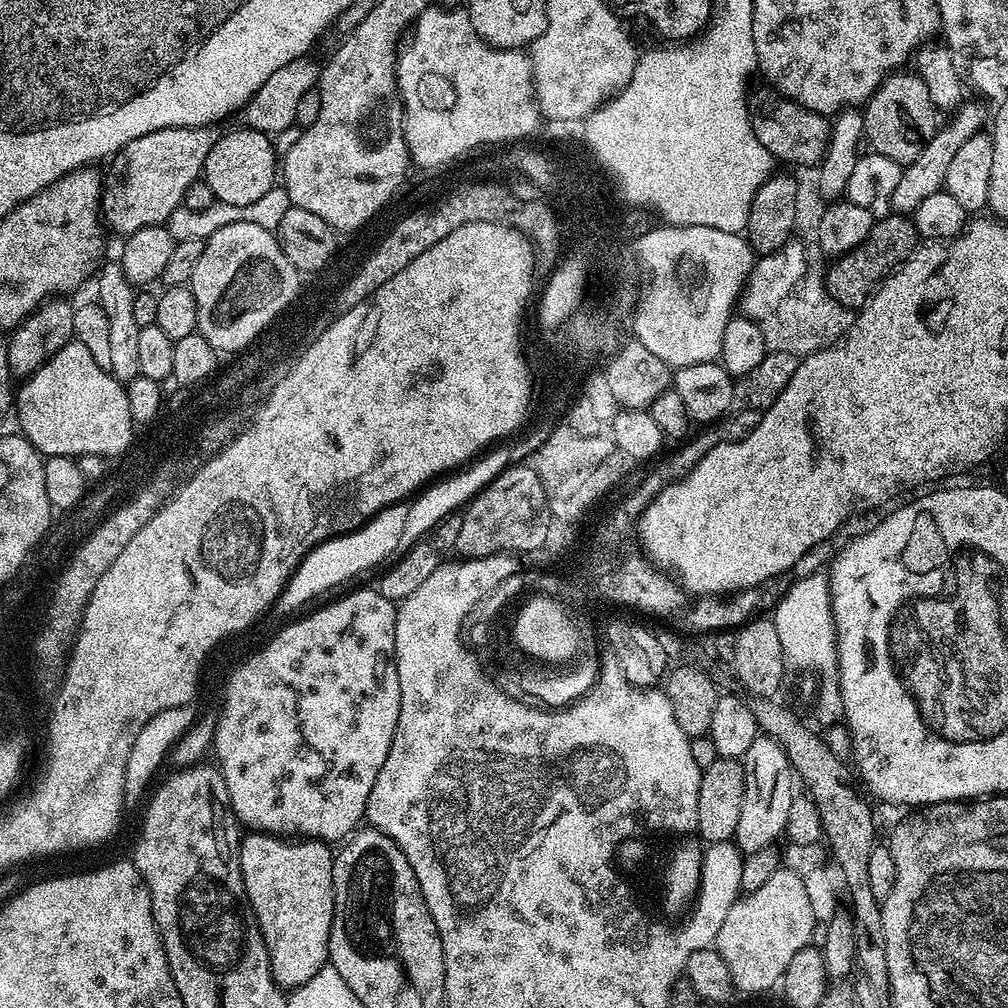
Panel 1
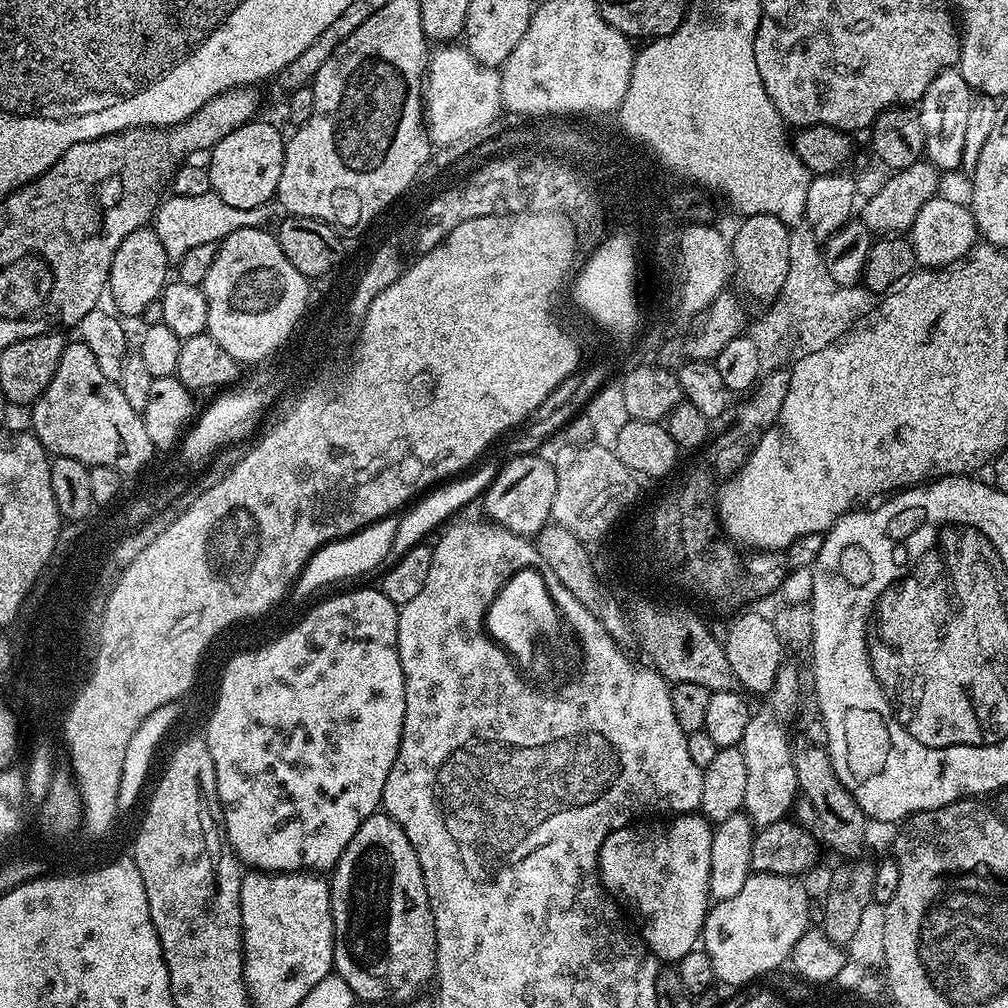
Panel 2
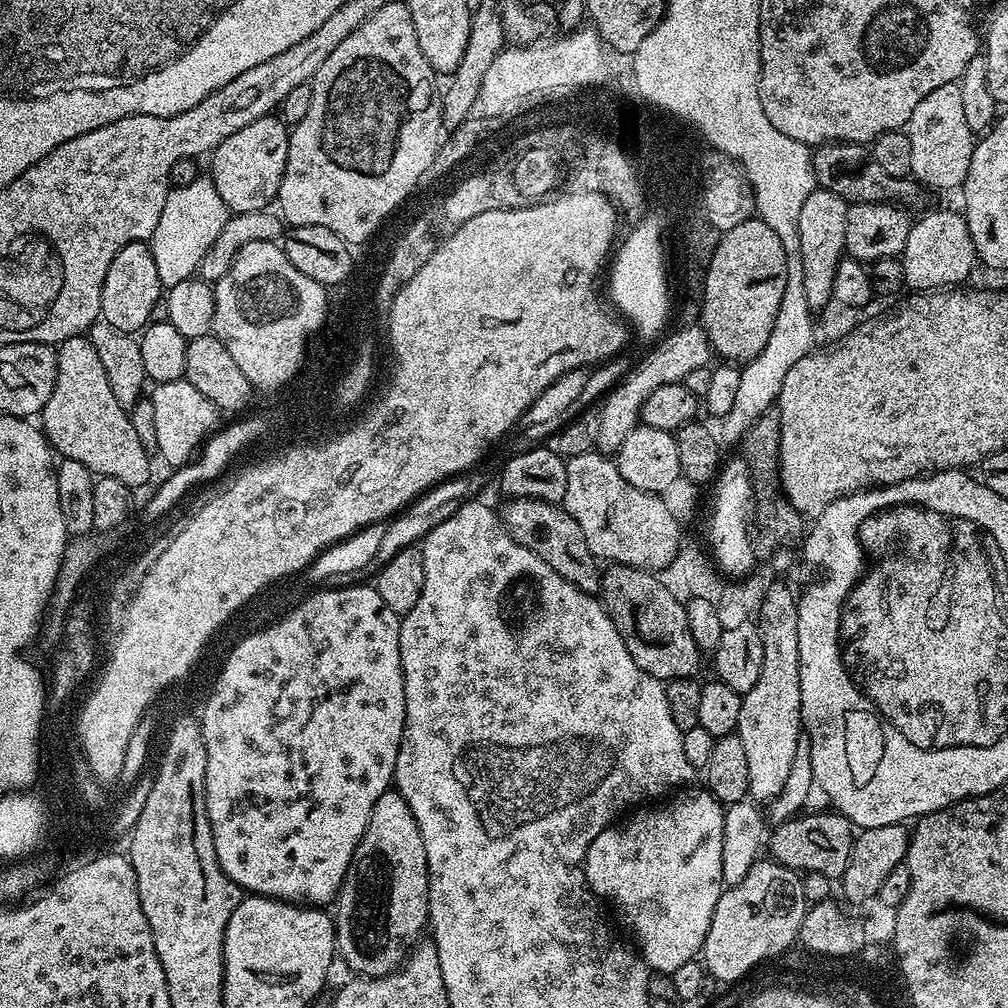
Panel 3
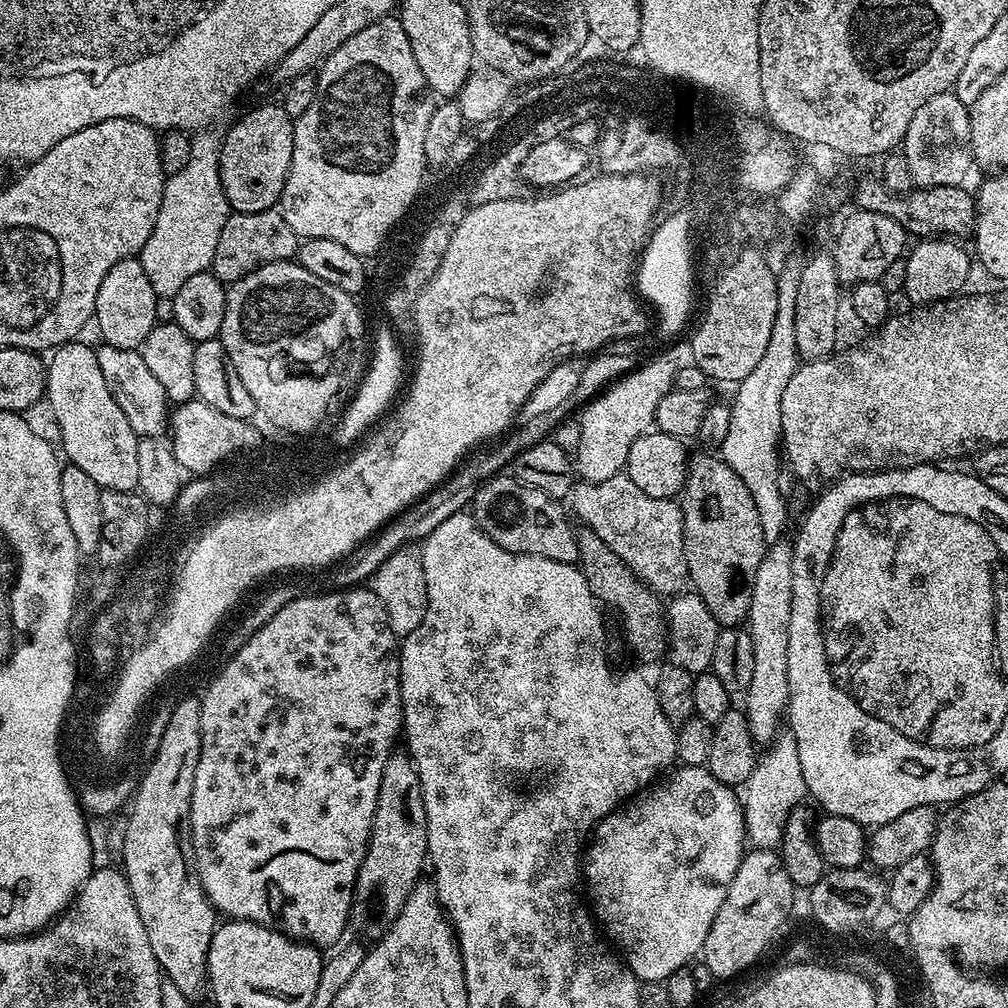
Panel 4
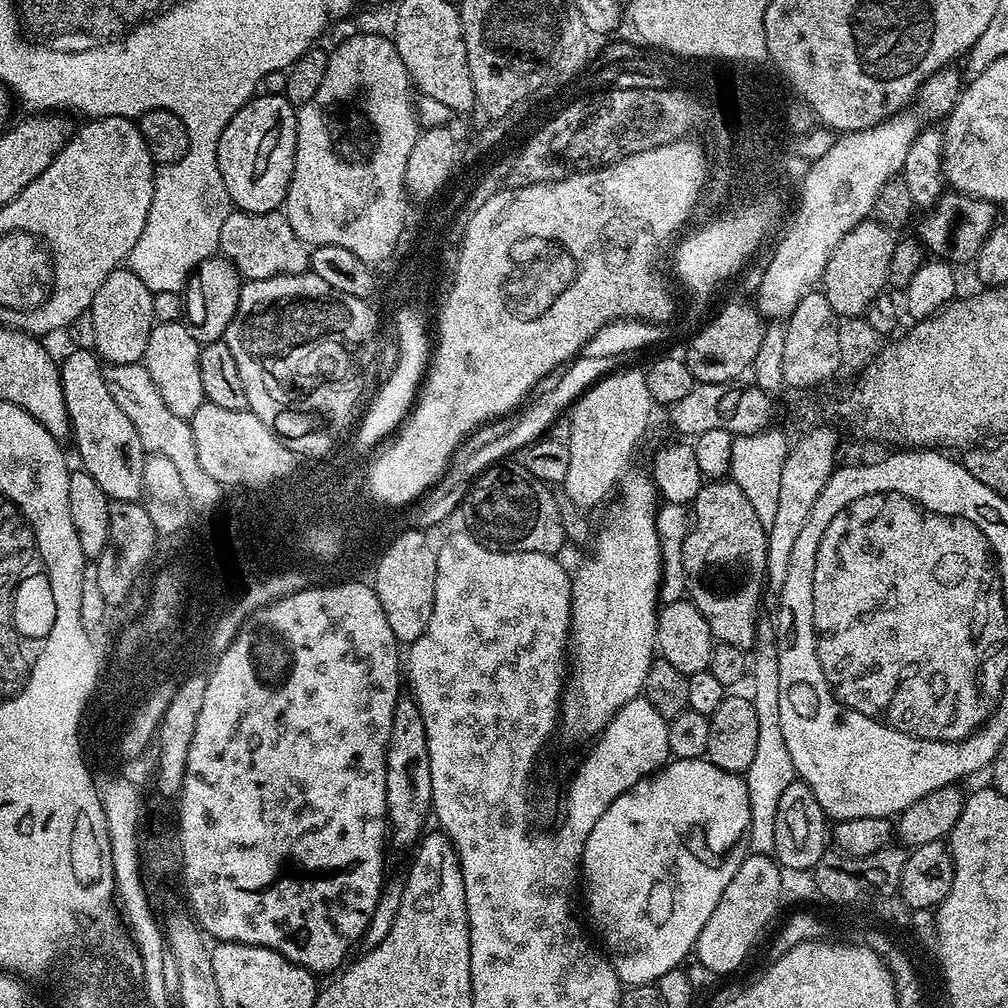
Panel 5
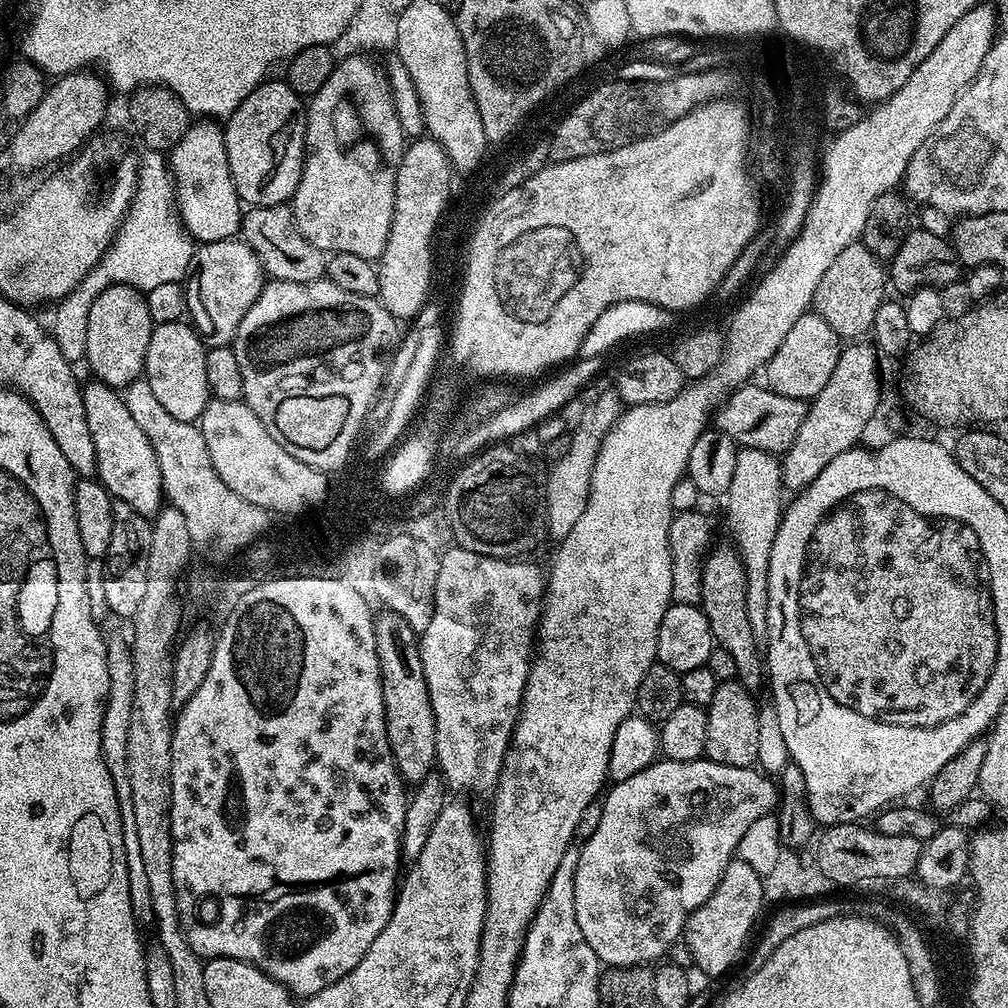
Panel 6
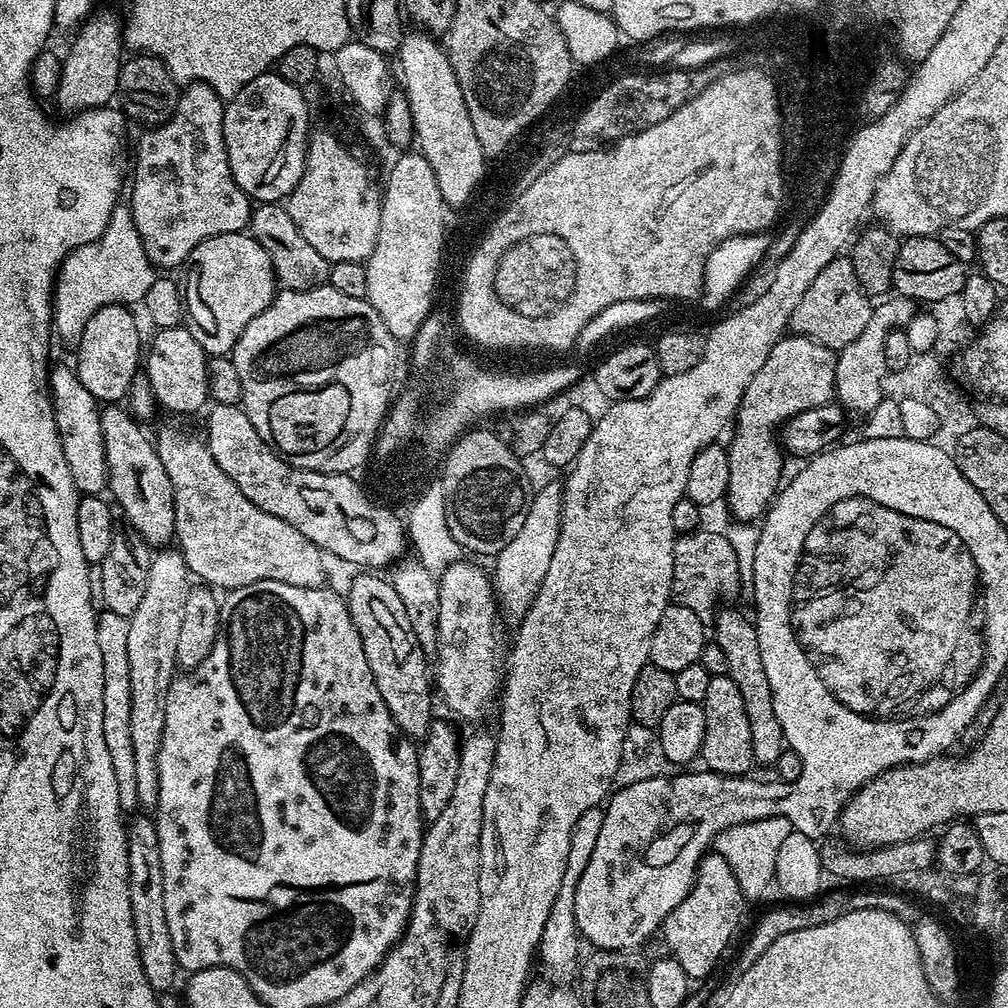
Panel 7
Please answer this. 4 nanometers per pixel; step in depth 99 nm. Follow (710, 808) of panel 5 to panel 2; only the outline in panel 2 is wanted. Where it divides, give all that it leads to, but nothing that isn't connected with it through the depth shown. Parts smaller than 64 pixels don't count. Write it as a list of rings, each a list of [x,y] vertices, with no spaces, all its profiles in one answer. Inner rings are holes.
[[[676,814],[669,820],[672,820],[669,824],[636,822],[629,827],[614,830],[602,842],[596,866],[605,893],[617,902],[632,904],[637,918],[640,919],[639,931],[642,933],[642,939],[656,955],[656,959],[661,962],[679,962],[701,943],[704,919],[708,916],[708,887],[713,871],[713,825],[700,814]]]

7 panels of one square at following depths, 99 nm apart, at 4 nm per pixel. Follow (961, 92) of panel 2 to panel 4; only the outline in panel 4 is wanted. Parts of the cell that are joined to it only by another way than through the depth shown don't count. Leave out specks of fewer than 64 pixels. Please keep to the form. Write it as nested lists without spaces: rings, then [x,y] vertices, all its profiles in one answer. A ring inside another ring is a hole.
[[[953,91],[936,94],[910,118],[902,141],[902,151],[915,187],[963,185],[972,167],[969,142],[969,107],[959,102]]]

